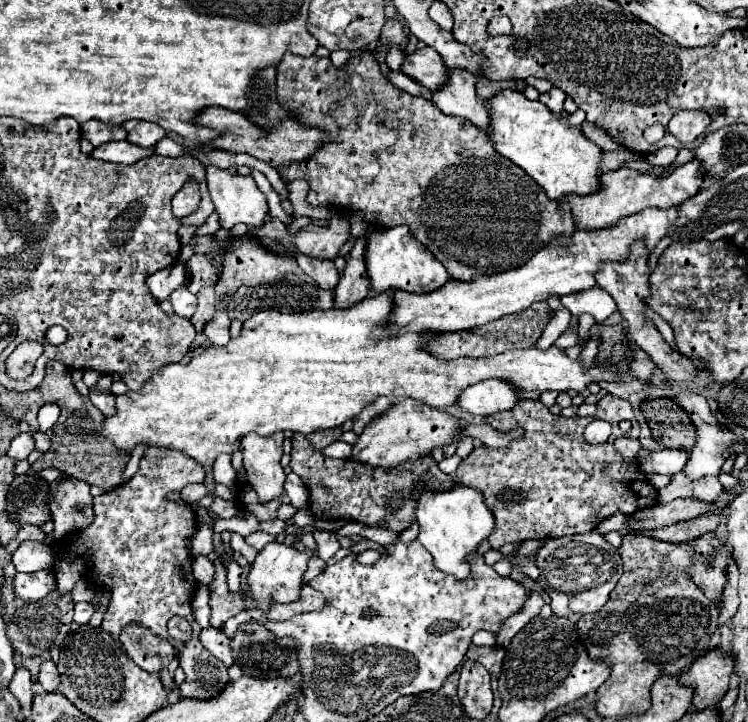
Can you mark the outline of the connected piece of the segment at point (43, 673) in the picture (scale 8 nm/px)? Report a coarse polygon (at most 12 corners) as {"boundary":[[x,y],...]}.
{"boundary":[[51,660],[39,666],[39,684],[45,692],[59,686],[57,666]]}

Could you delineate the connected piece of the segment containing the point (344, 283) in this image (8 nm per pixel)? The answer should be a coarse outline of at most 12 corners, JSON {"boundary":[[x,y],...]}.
{"boundary":[[367,238],[345,256],[335,288],[337,308],[351,308],[369,292]]}

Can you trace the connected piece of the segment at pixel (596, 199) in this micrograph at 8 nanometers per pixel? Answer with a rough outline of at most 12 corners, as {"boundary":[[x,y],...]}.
{"boundary":[[693,158],[669,174],[619,168],[601,190],[567,196],[577,228],[599,230],[645,208],[667,210],[699,192]]}

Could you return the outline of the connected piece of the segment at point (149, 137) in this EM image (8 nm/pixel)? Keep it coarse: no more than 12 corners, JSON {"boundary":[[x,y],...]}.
{"boundary":[[129,120],[123,124],[127,142],[155,146],[165,130],[155,122]]}

